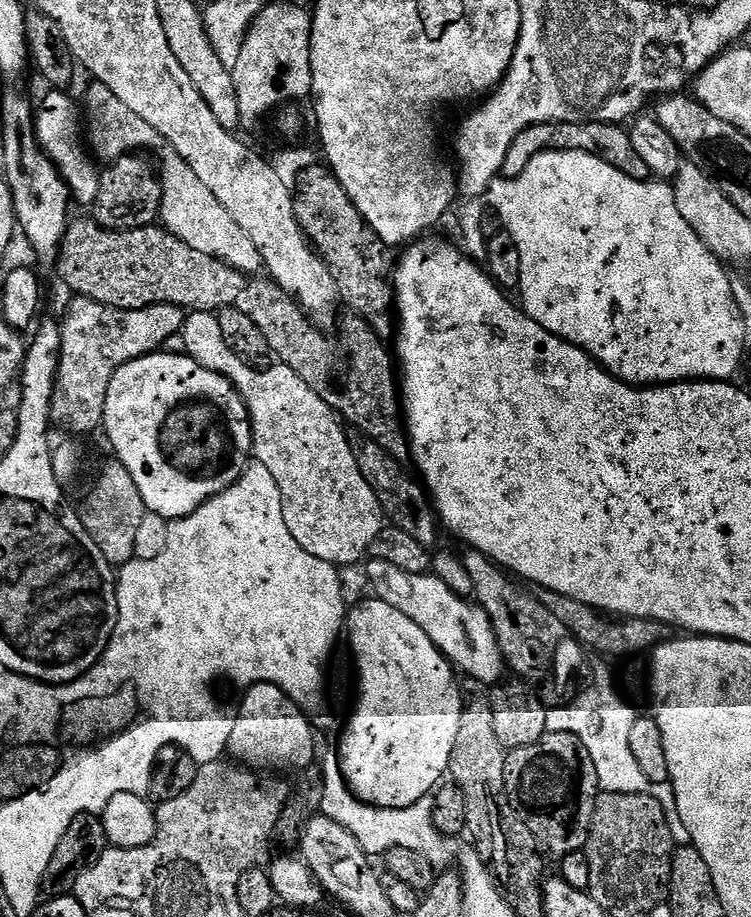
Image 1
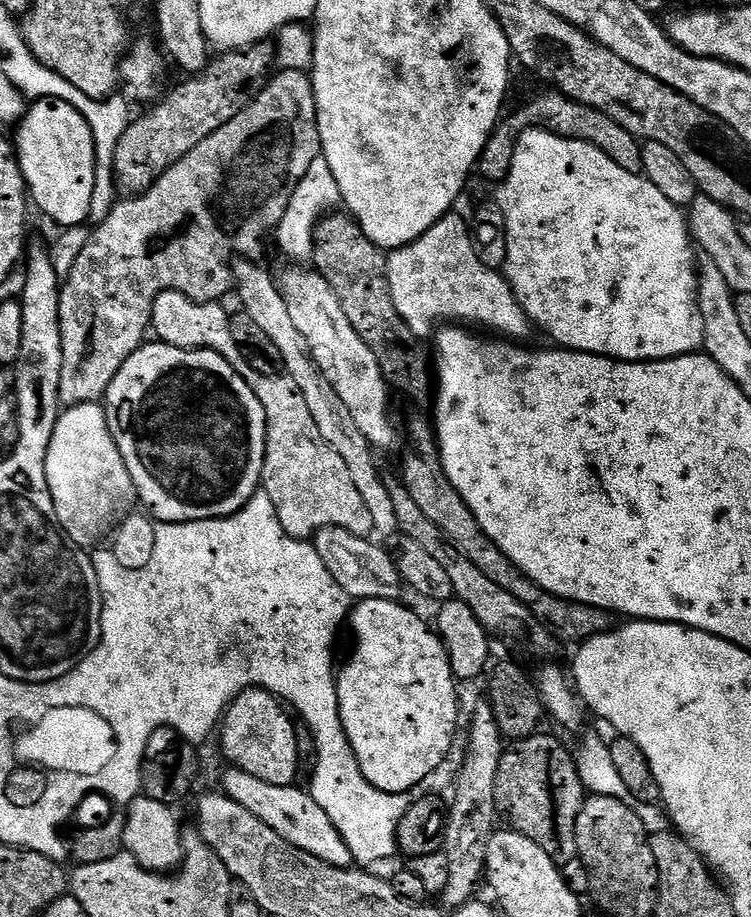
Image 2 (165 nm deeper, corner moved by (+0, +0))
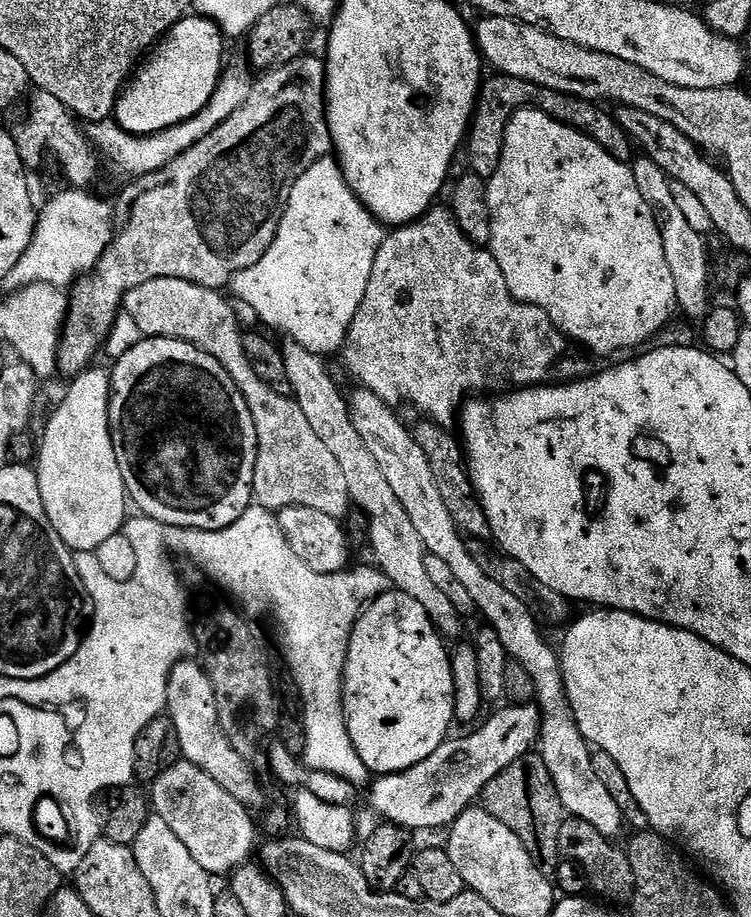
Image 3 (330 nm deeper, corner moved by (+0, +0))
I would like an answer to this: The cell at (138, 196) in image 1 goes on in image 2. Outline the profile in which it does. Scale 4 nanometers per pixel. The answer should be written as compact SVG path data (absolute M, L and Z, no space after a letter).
M272 42L255 44L242 52L225 52L217 55L204 71L189 75L185 84L178 85L164 97L161 95L151 105L153 108L137 120L135 117L126 134L118 138L118 150L112 163L117 189L125 197L145 192L164 171L174 166L174 162L190 154L198 142L214 130L222 130L230 118L237 116L268 84L275 64L276 46Z

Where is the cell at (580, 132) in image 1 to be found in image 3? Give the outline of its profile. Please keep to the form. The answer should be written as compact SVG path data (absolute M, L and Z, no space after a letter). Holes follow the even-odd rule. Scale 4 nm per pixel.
M492 74L480 86L480 99L476 102L476 113L472 115L472 126L466 137L466 152L468 148L468 168L474 175L489 181L500 165L500 155L504 149L504 131L508 129L508 121L513 114L522 109L536 108L546 113L560 124L578 130L586 138L598 142L602 150L606 150L616 160L631 161L634 156L634 141L622 130L611 111L603 112L599 103L583 100L570 94L562 94L554 90L546 90L542 86L534 86L522 78ZM633 152L633 153L632 153Z

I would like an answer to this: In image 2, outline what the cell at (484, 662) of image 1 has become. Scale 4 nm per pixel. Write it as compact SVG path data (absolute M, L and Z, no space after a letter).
M326 527L316 532L312 545L334 582L338 582L338 586L342 586L353 601L396 600L396 587L401 587L402 581L395 559L389 551L387 553L370 541L367 537L350 534L341 527Z

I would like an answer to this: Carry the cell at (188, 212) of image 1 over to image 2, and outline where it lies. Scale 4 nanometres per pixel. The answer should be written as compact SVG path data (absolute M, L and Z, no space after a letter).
M240 258L234 264L234 284L240 288L239 307L250 317L262 331L278 346L278 354L282 354L284 372L298 386L302 398L306 398L306 406L310 406L310 414L314 417L314 426L318 426L318 434L326 438L328 445L346 462L346 470L350 470L350 478L358 494L362 494L362 502L366 502L366 510L370 510L372 532L380 536L397 535L396 515L390 502L388 485L385 477L380 477L380 468L376 465L377 453L372 443L364 437L362 430L354 426L354 418L350 418L350 410L346 410L346 402L334 394L334 386L326 382L326 378L318 370L312 360L310 350L306 346L306 338L298 334L294 321L290 318L290 310L286 310L284 294L280 291L277 277L271 276L262 265L248 258Z

